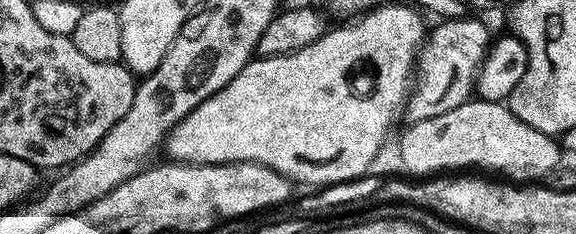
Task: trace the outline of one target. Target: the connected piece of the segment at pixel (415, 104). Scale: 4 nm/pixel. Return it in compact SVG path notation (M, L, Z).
M482 18L444 19L436 22L437 25L432 31L430 28L415 60L413 86L410 95L407 96L405 108L405 119L408 124L425 121L429 117L437 117L441 113L449 113L449 109L457 109L457 105L468 102L472 98L475 91L475 80L479 78L479 67L487 55L487 48L493 42L493 35L487 32L486 25L479 19Z

